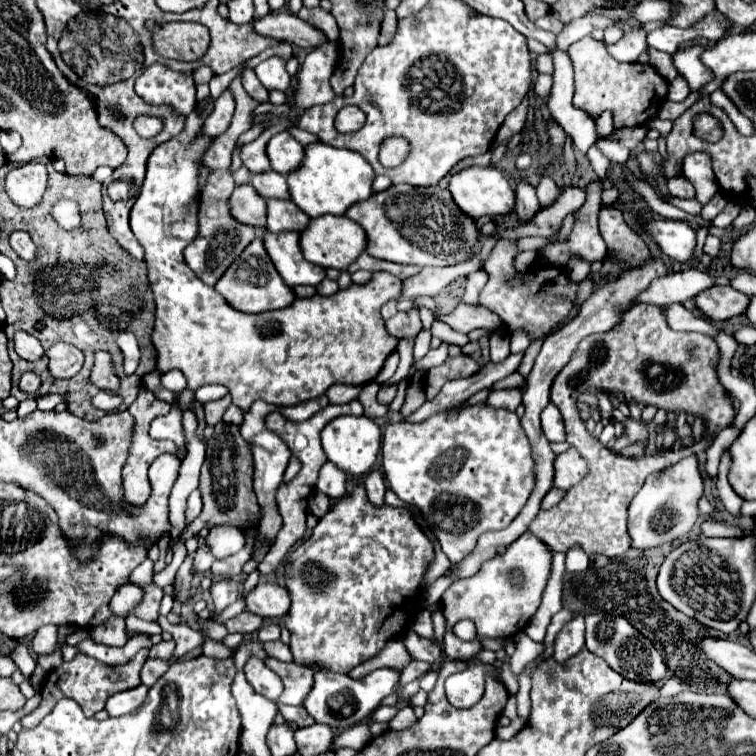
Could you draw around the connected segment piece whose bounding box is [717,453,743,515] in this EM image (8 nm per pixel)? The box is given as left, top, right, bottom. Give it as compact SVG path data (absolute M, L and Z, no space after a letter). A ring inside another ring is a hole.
M723 453L721 465L719 465L719 479L717 479L719 497L721 497L721 501L723 501L723 507L725 507L729 513L739 515L739 509L741 509L743 499L731 489L731 485L729 485L729 481L727 481L727 471L729 471L729 453Z

